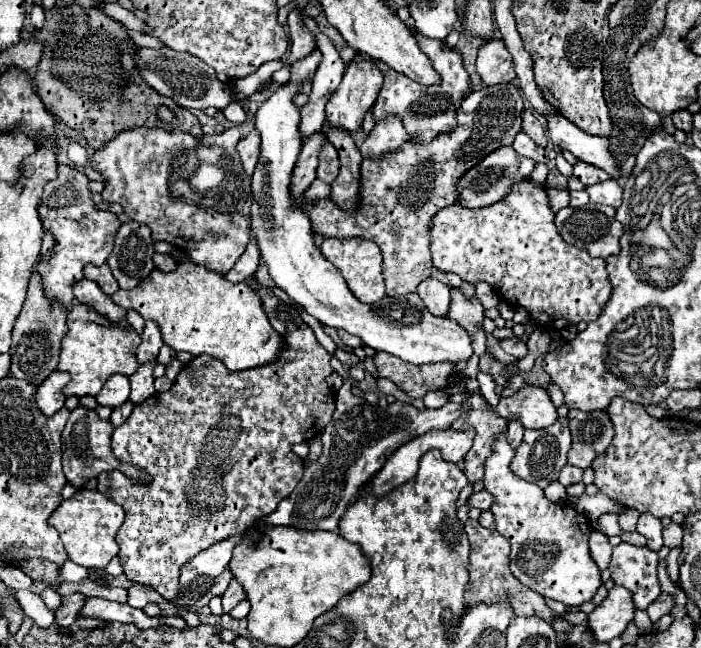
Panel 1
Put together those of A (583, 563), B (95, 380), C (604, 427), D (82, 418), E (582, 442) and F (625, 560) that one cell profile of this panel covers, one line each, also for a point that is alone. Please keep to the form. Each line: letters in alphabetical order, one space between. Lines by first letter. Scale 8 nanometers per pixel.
A
B
C E
D
F

